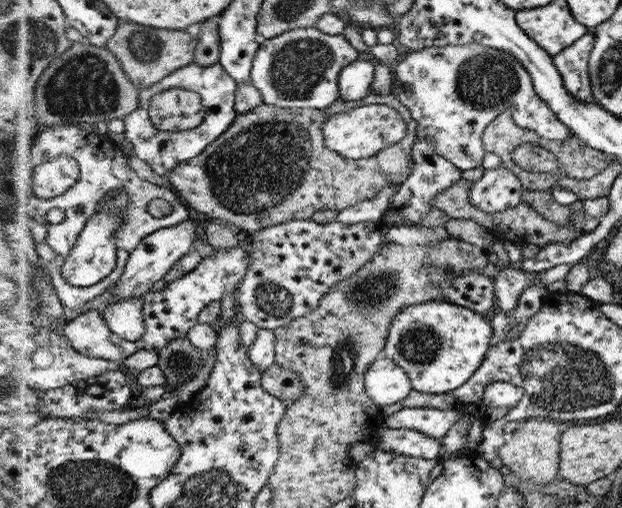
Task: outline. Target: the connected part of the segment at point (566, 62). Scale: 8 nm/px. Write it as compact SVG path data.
M590 31L569 48L553 55L553 62L564 79L565 90L582 103L596 102L589 72L589 57L596 40L594 32Z

